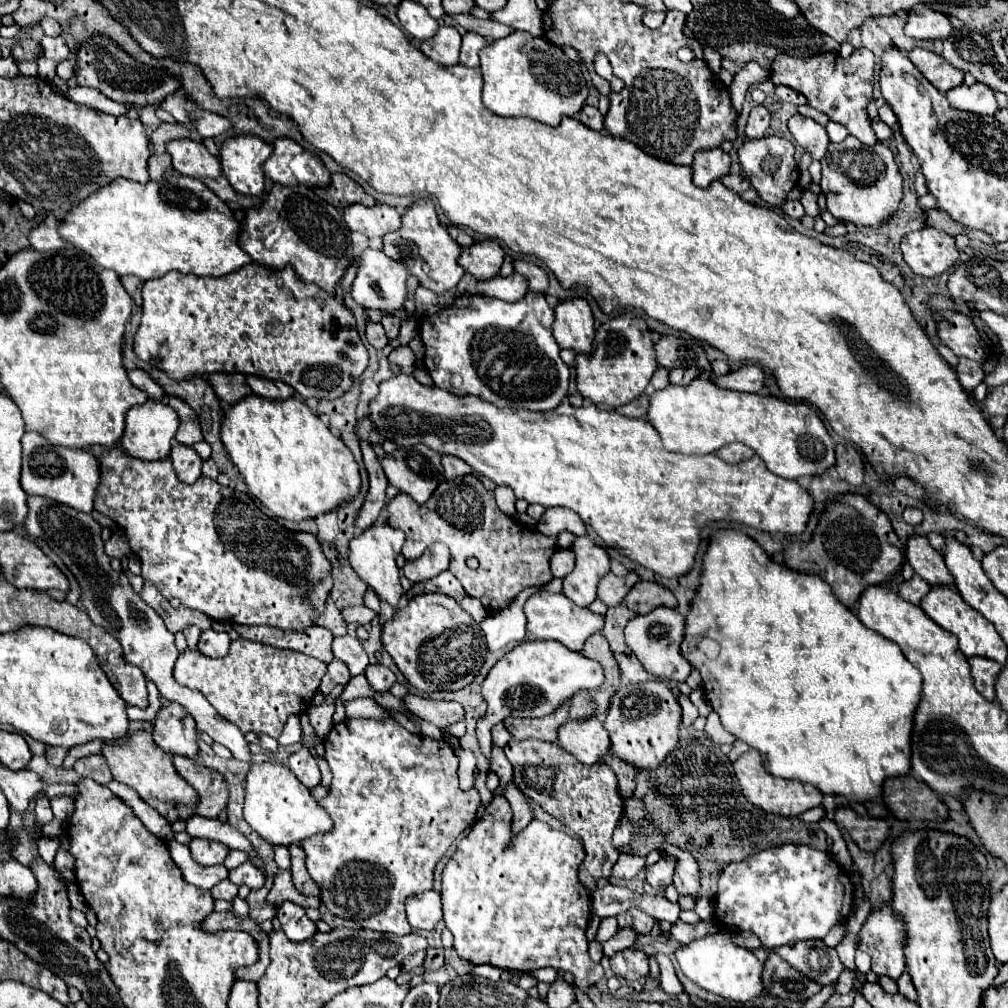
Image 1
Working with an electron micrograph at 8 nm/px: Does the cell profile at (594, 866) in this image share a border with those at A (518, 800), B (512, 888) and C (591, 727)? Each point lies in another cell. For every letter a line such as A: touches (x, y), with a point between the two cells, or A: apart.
A: touches (523, 792)
B: touches (581, 862)
C: touches (575, 756)

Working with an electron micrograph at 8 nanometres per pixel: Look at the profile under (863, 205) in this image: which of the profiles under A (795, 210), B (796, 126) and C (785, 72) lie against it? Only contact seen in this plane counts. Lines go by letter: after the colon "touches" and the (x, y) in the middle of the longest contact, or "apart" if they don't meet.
A: apart
B: touches (826, 153)
C: touches (860, 141)

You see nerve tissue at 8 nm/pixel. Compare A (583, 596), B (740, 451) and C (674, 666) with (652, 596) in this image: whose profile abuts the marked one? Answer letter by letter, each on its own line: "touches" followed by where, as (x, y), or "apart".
A: apart
B: apart
C: touches (654, 609)

